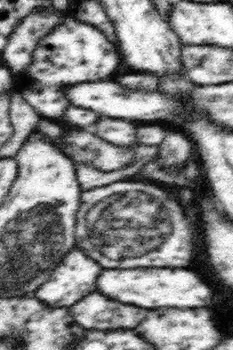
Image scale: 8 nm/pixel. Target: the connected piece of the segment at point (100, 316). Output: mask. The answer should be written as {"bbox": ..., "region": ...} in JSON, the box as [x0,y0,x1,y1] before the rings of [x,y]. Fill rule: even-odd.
{"bbox":[70,292,148,331],"region":[[[100,292],[86,296],[71,306],[70,310],[84,330],[116,331],[122,328],[126,331],[136,328],[148,316],[148,310],[120,304],[110,298],[106,300],[100,296]]]}

